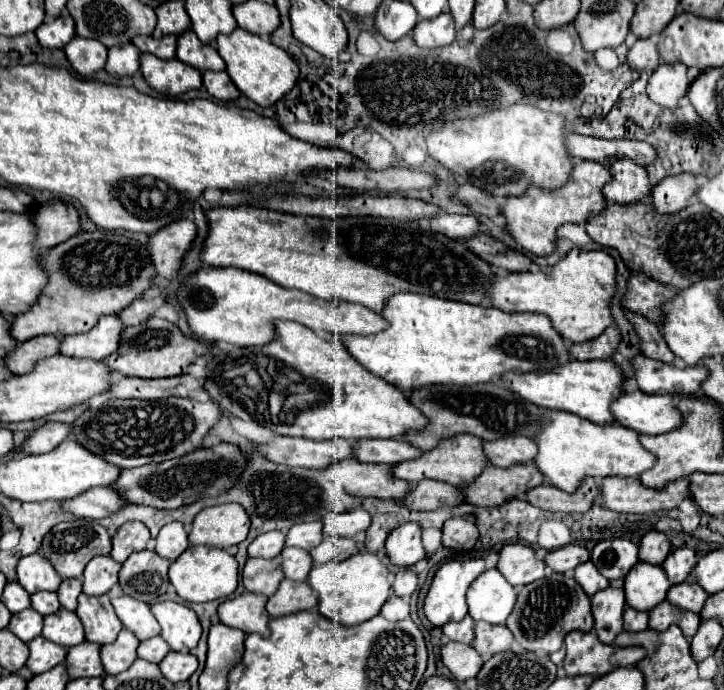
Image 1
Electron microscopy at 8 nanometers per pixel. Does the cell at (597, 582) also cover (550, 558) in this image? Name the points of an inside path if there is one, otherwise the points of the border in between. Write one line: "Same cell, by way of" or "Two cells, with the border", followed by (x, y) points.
Two cells, with the border (572, 572), (579, 565), (585, 564), (586, 562), (588, 562), (588, 560), (590, 560)

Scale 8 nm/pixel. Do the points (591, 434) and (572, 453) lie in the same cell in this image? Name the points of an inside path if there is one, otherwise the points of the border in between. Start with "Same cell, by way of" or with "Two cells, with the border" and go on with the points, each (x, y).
Same cell, by way of (581, 443)

